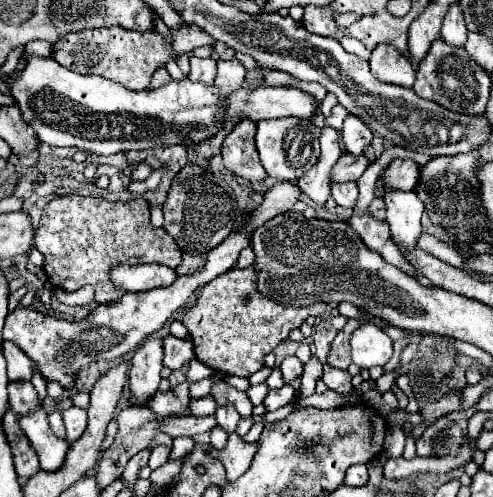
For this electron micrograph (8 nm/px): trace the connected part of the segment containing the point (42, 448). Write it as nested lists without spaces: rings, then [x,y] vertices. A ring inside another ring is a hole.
[[[37,410],[37,412],[31,412],[29,416],[21,416],[19,424],[39,456],[41,470],[45,472],[61,470],[65,464],[65,456],[69,452],[69,442],[63,438],[57,438],[51,432],[47,424],[47,412]]]

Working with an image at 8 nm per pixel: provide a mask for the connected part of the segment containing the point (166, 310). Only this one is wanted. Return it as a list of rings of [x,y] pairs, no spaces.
[[[277,182],[265,194],[263,204],[245,220],[245,224],[239,226],[239,230],[233,230],[217,248],[209,250],[207,262],[199,272],[179,276],[171,286],[147,290],[141,294],[139,292],[137,294],[123,294],[123,298],[119,298],[117,302],[97,306],[81,322],[65,322],[65,320],[57,320],[53,316],[45,316],[33,308],[17,306],[15,312],[11,312],[5,320],[3,338],[15,342],[39,366],[41,374],[47,380],[57,380],[61,386],[67,388],[73,384],[73,378],[81,366],[85,366],[89,362],[97,362],[97,360],[121,358],[123,354],[137,348],[149,334],[161,330],[163,324],[173,316],[173,312],[177,312],[185,304],[185,300],[193,294],[193,290],[197,286],[211,282],[215,276],[219,276],[235,266],[239,252],[249,246],[251,232],[257,226],[265,224],[267,220],[271,220],[277,214],[291,210],[301,194],[303,194],[303,190],[299,188],[299,184]]]

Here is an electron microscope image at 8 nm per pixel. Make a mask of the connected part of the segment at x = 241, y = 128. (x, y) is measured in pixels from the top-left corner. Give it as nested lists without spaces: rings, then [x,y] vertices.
[[[241,120],[223,140],[221,146],[223,166],[245,180],[265,180],[265,168],[261,166],[255,148],[255,122]]]

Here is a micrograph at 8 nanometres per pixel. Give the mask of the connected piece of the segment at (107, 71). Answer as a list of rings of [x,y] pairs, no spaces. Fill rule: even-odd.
[[[97,28],[89,32],[71,32],[65,40],[53,44],[53,58],[79,74],[97,74],[109,80],[125,84],[125,88],[145,90],[151,82],[153,72],[165,66],[171,48],[167,48],[161,34],[153,32],[129,32],[123,28]]]

